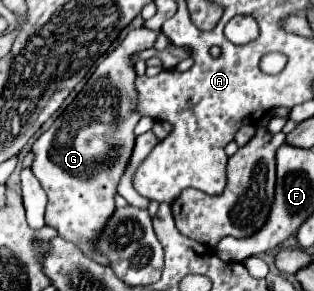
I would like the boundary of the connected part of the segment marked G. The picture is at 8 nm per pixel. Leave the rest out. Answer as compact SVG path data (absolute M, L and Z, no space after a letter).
M148 28L130 30L124 42L98 64L86 86L62 116L56 118L32 146L32 152L36 154L32 172L48 196L44 214L46 224L56 228L60 238L72 242L84 256L102 266L110 266L110 260L96 250L96 242L116 210L116 186L130 162L136 144L134 126L140 120L138 90L134 86L136 72L128 58L138 50L152 48L158 34L158 30Z

